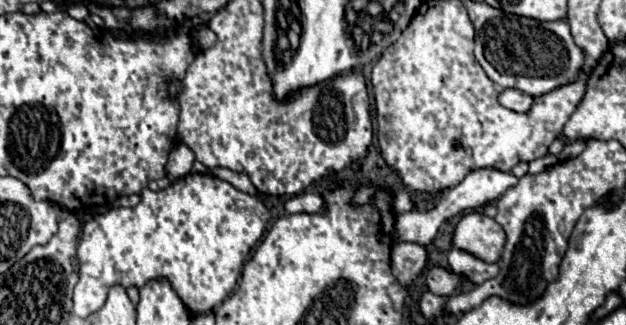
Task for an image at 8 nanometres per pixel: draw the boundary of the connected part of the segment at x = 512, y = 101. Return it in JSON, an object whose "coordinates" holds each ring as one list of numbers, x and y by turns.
{"coordinates":[[508,88,500,92,500,104,514,112,528,112,528,108,532,108,532,102,534,98,530,94,516,88]]}

